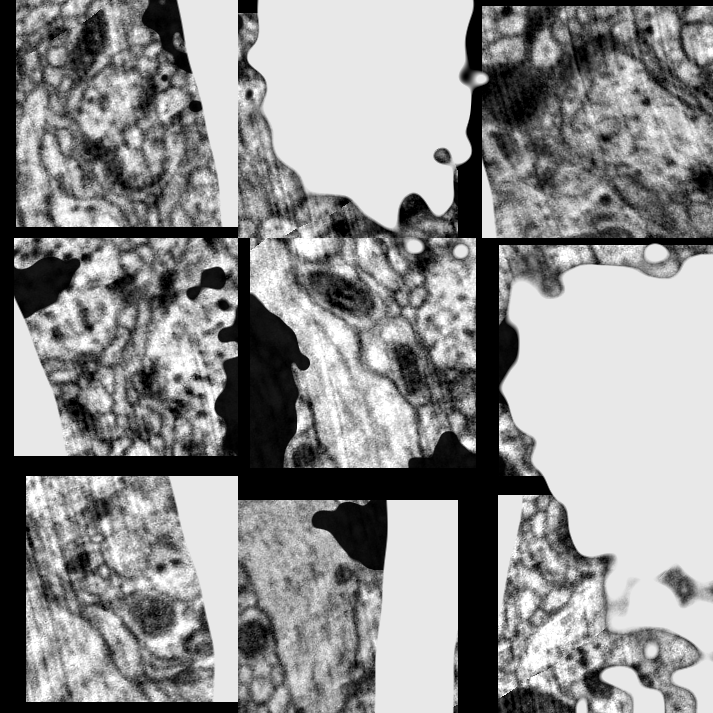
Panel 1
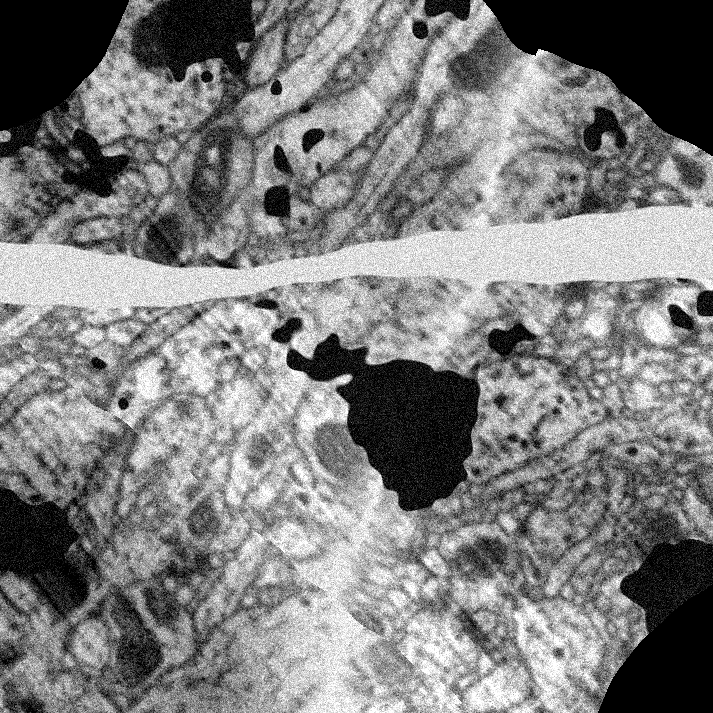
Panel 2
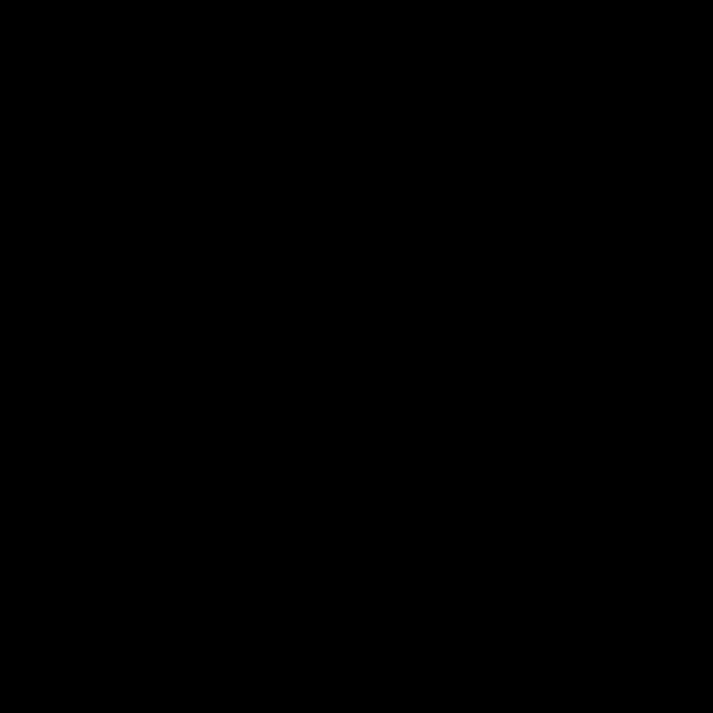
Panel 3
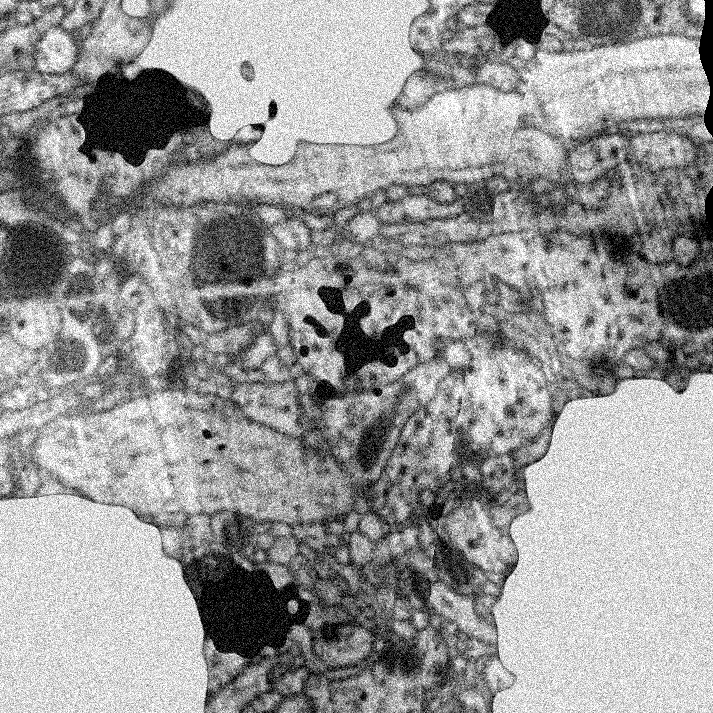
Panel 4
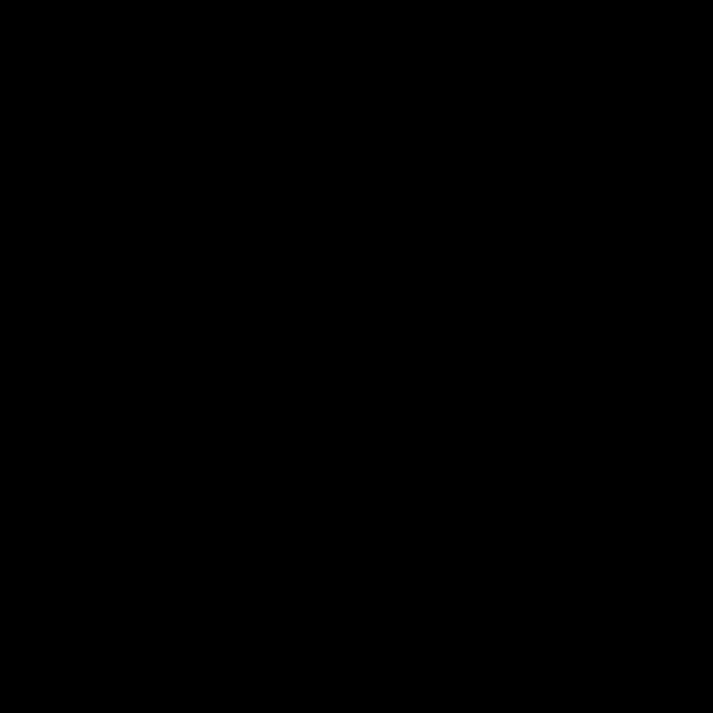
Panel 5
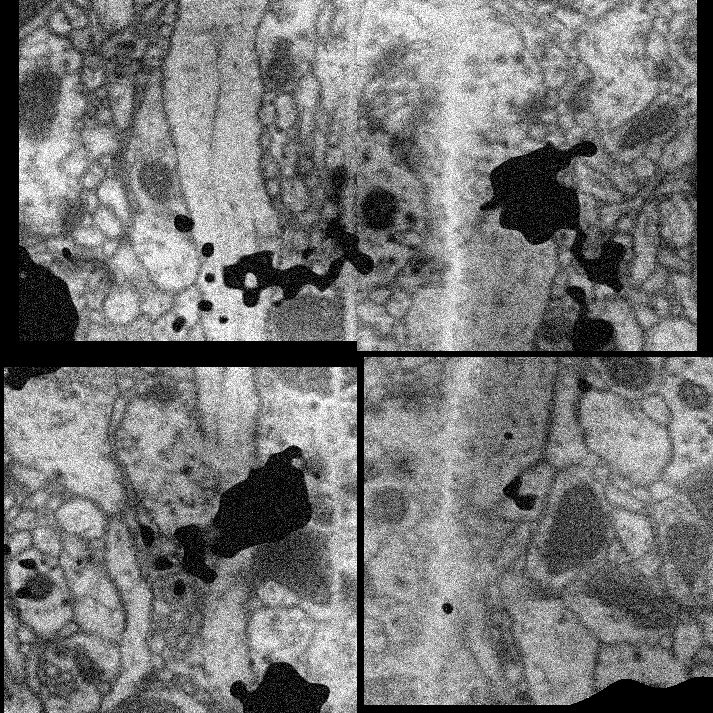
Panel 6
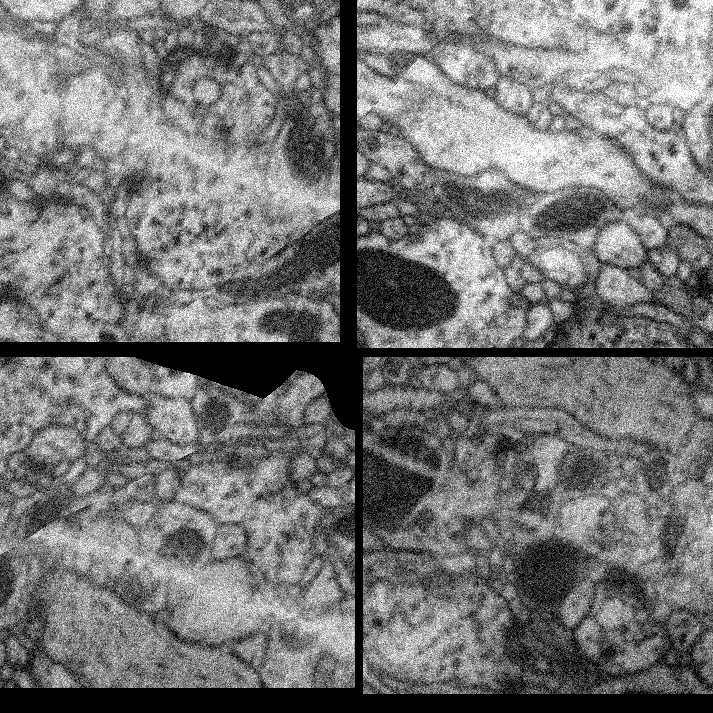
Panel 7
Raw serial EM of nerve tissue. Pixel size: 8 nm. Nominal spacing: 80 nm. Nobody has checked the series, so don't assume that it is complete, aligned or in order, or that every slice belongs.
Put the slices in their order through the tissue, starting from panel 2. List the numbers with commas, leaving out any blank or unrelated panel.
2, 7, 1, 4, 6

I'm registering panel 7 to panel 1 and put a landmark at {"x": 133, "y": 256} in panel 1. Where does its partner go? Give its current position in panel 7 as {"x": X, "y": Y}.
{"x": 162, "y": 300}

